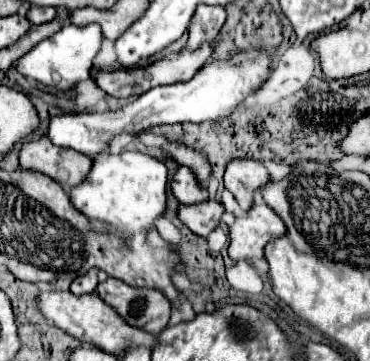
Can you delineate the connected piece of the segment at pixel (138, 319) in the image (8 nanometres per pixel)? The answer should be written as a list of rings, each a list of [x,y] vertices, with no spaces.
[[[108,277],[96,291],[132,327],[158,333],[170,321],[170,301],[158,289],[130,287],[120,279]]]

